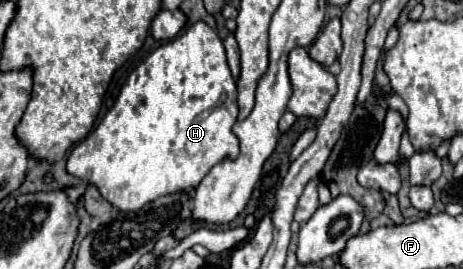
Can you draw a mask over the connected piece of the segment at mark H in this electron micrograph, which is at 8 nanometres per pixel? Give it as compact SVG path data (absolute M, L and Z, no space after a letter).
M199 20L171 42L159 46L129 74L113 108L99 126L73 148L67 160L67 172L77 178L87 176L89 182L99 188L101 196L119 210L143 208L157 196L197 188L209 168L225 160L225 156L237 156L239 140L231 130L237 112L237 82L231 76L223 40L213 28Z

